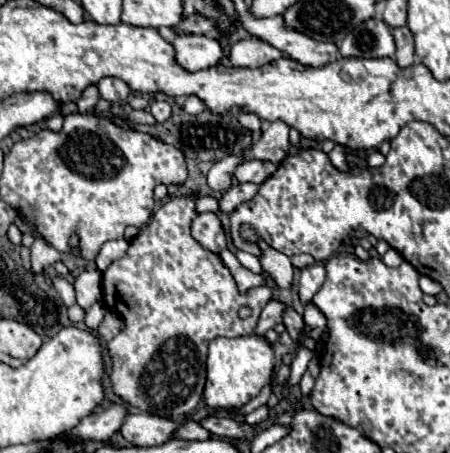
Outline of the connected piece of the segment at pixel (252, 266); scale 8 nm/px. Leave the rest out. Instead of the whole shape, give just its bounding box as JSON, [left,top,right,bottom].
[236,251,262,273]

